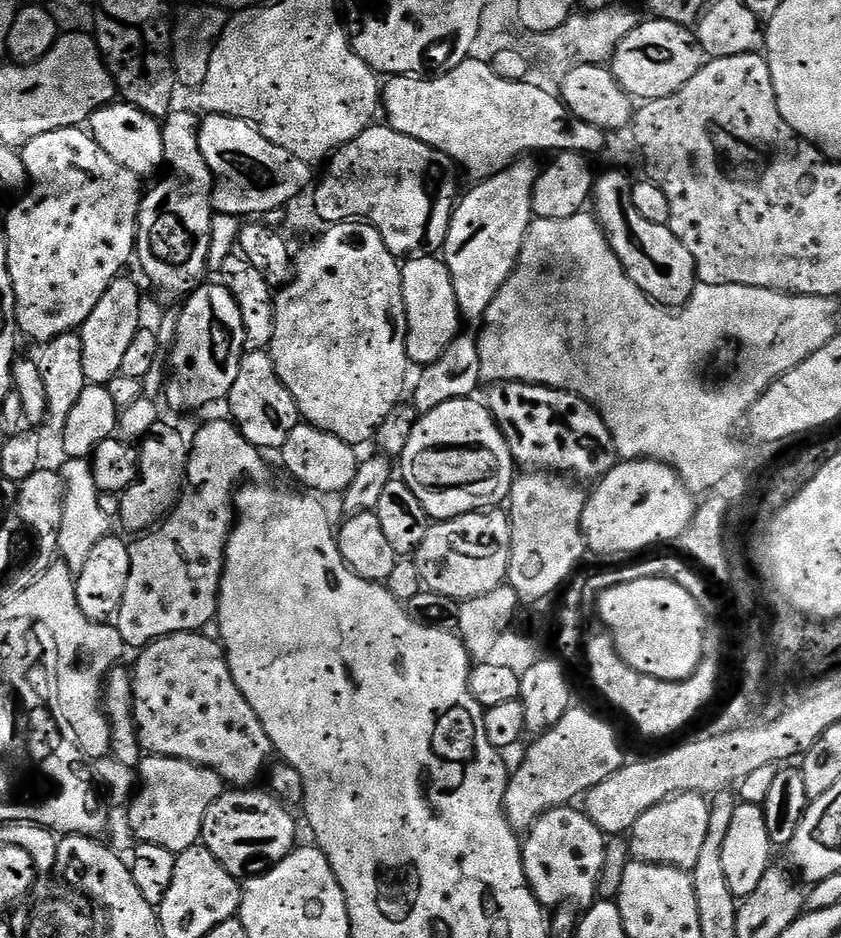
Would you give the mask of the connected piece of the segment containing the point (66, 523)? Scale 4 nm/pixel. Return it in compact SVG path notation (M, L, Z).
M65 459L64 465L58 468L60 477L64 480L64 505L62 506L62 530L58 534L58 552L63 563L72 569L73 573L80 572L90 550L102 542L113 531L113 517L102 511L100 491L94 482L92 465L88 460Z

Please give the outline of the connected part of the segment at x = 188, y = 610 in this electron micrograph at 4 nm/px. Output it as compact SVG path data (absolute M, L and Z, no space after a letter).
M223 419L202 425L197 430L196 437L191 437L187 479L175 507L155 527L137 535L129 543L130 579L126 581L126 594L122 598L120 611L114 617L116 629L122 634L129 649L145 648L152 641L170 634L207 629L207 624L217 619L224 555L232 525L236 522L236 493L245 482L264 482L269 479L268 464L264 461L265 453L246 442L246 438L231 419Z

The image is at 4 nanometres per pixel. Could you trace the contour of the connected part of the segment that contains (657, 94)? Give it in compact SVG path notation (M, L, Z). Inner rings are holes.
M648 18L621 40L611 58L610 67L616 81L626 89L629 96L640 102L647 102L666 98L682 90L682 86L686 86L686 82L690 82L694 74L698 74L704 63L704 47L700 45L700 40L692 28Z

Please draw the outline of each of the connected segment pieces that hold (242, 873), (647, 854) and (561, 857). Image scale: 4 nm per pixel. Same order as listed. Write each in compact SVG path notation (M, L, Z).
M249 786L225 790L212 803L210 810L206 810L206 818L202 822L200 835L203 847L208 848L210 854L214 854L214 858L218 858L218 862L222 862L222 866L226 866L226 870L230 870L230 874L237 878L244 878L249 875L248 863L251 860L268 860L267 862L281 860L289 856L298 844L298 840L296 840L296 820L292 817L293 809L285 805L272 792L268 790L259 792L258 789L259 787Z
M682 792L671 796L669 800L664 800L661 804L656 804L638 822L634 822L630 833L630 856L632 860L641 860L647 864L665 864L691 870L698 866L698 857L702 851L702 846L706 842L706 830L710 826L710 804L701 793Z
M576 806L551 808L549 812L537 818L532 828L527 829L522 840L528 885L531 886L532 893L536 895L536 901L548 910L553 910L552 908L558 907L559 904L591 905L597 899L600 890L600 875L606 858L604 849L606 834L588 817L587 811L577 808Z

